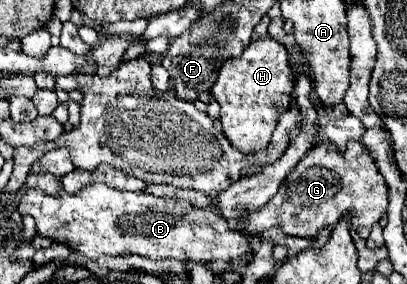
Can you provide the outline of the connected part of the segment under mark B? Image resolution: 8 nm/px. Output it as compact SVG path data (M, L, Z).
M90 184L90 188L80 190L78 194L66 194L60 192L58 196L50 196L42 192L40 188L28 188L20 202L18 212L24 216L32 216L36 220L36 232L44 238L50 238L54 242L66 244L70 250L84 254L90 260L96 260L100 256L124 256L124 254L138 254L148 256L152 260L182 260L182 262L198 262L206 264L212 260L234 260L242 258L250 252L250 242L232 230L226 220L222 220L216 212L210 208L194 208L186 200L176 198L156 198L144 192L118 192L114 188L108 188L106 184Z

